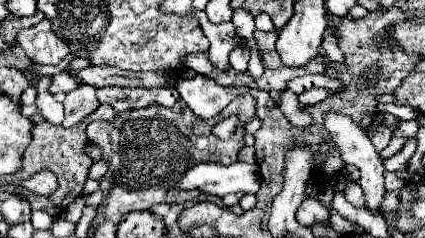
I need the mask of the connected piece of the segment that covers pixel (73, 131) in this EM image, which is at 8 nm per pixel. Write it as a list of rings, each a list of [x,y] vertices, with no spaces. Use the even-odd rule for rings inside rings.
[[[99,105],[83,123],[71,127],[71,129],[65,129],[61,125],[51,125],[51,123],[37,123],[33,127],[33,139],[31,143],[27,145],[25,153],[23,153],[23,165],[25,165],[25,173],[21,177],[27,177],[39,169],[49,169],[55,173],[57,181],[59,181],[59,187],[55,193],[47,195],[47,197],[35,197],[31,191],[27,191],[25,187],[21,187],[21,197],[25,197],[33,209],[41,209],[41,211],[49,211],[49,213],[61,213],[65,209],[65,199],[69,195],[69,201],[79,197],[81,195],[81,189],[85,185],[85,179],[87,179],[87,171],[91,167],[91,157],[85,153],[85,147],[87,147],[87,137],[85,137],[85,125],[89,125],[91,121],[97,121],[97,119],[113,119],[115,117],[115,109],[111,105]]]

